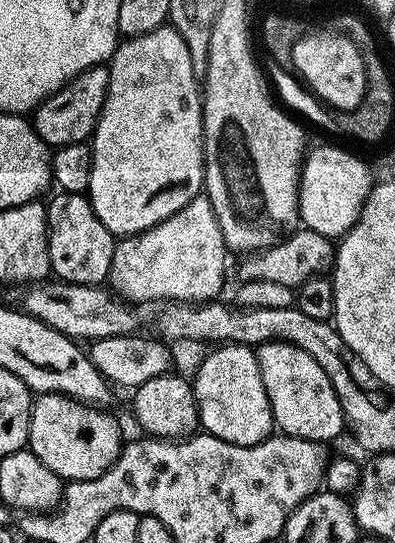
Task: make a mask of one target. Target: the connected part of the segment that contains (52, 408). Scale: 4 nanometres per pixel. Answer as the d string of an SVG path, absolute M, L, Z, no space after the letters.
M40 395L33 402L28 447L61 480L98 477L120 456L121 446L120 427L104 409L66 395Z

